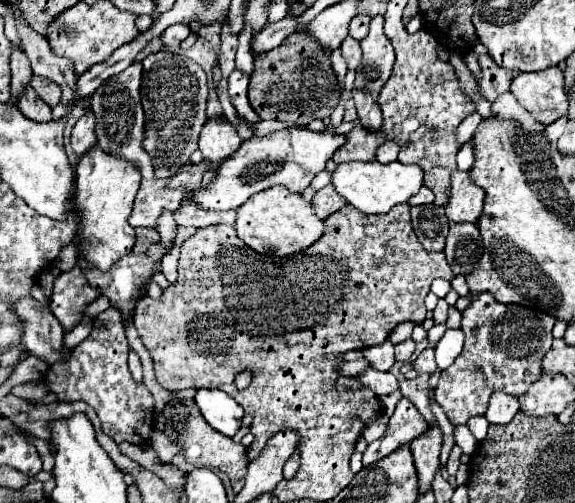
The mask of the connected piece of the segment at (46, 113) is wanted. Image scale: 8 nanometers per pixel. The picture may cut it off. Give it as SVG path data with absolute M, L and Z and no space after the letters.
M30 85L24 87L16 105L30 121L50 121L52 119L52 109L38 97L38 93L34 93Z

